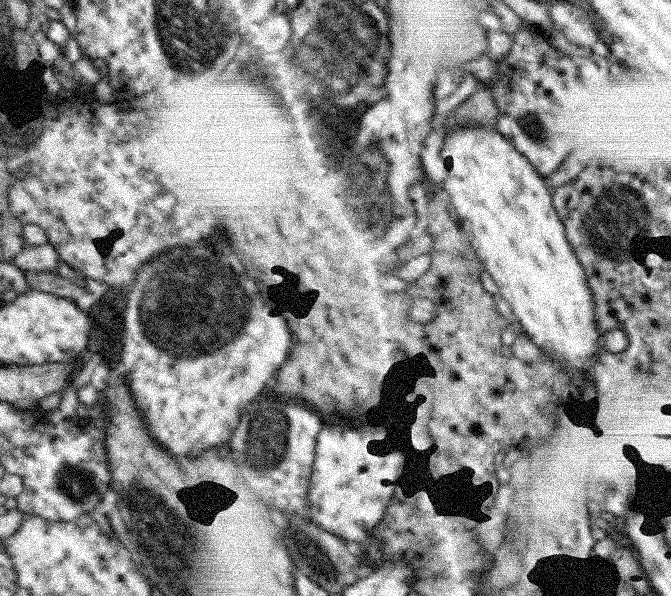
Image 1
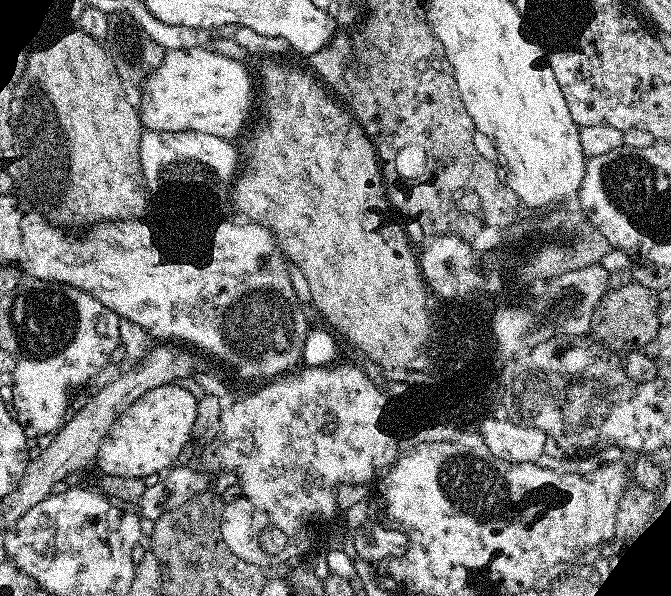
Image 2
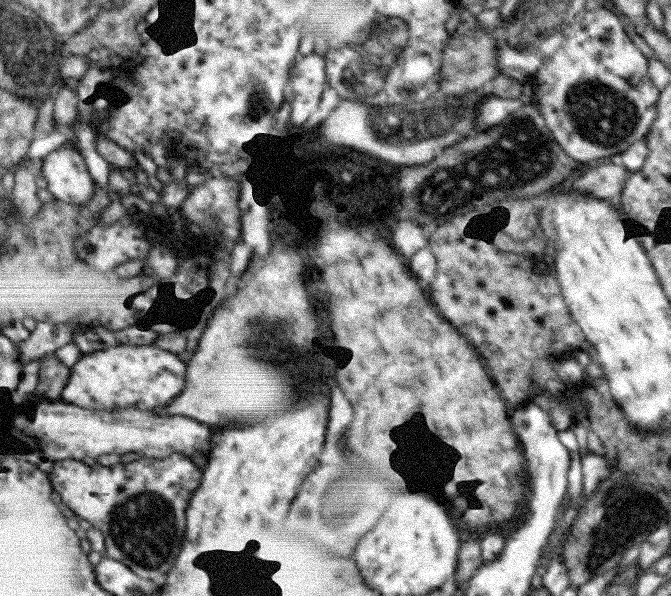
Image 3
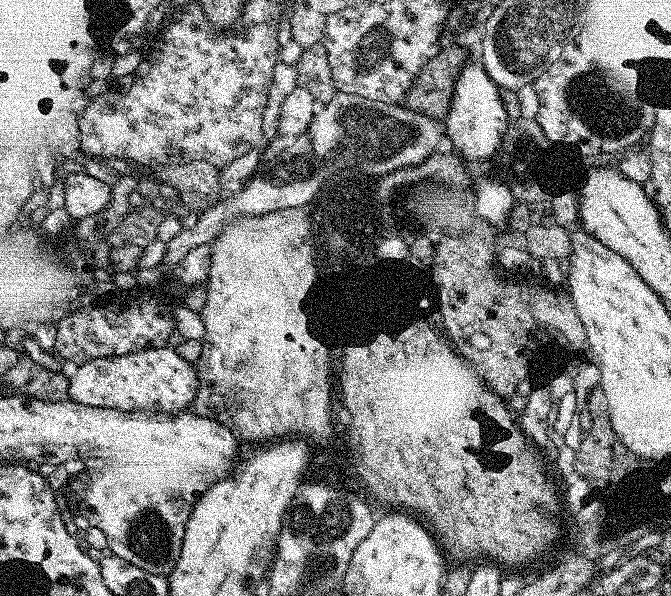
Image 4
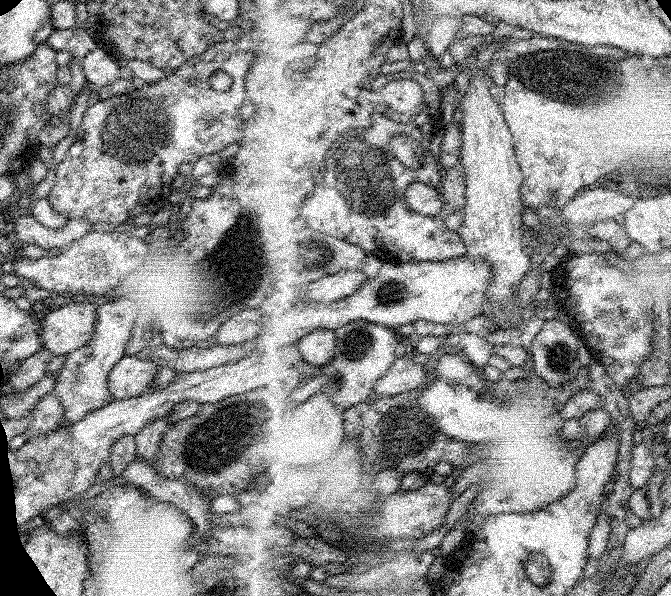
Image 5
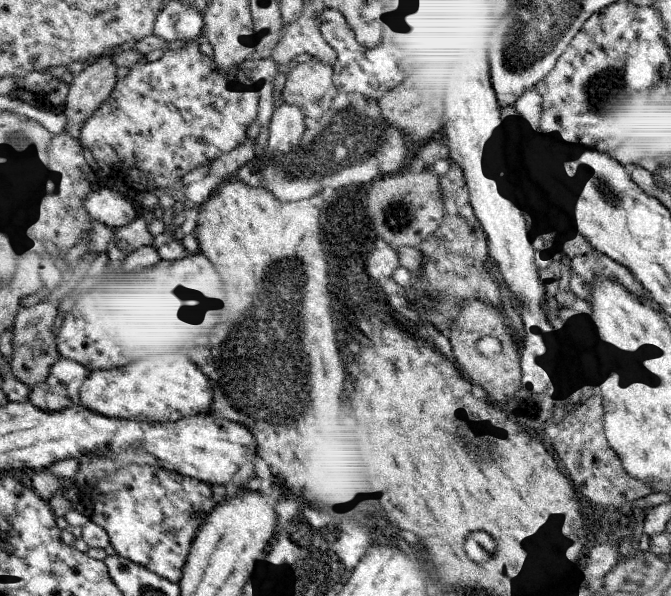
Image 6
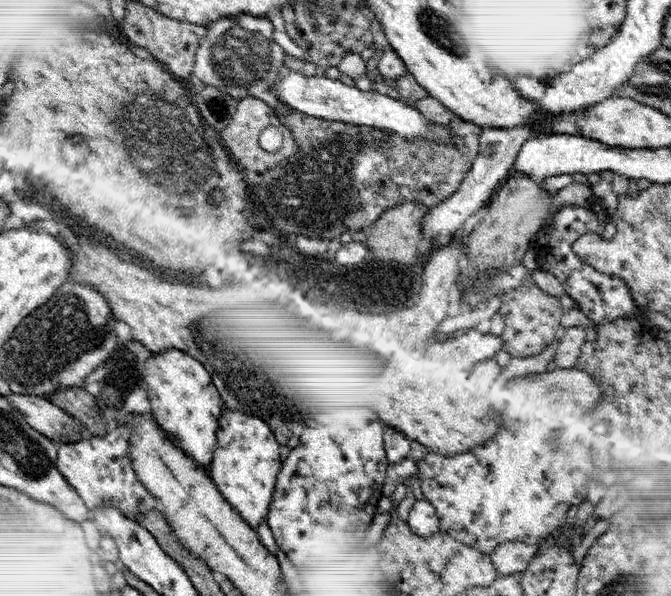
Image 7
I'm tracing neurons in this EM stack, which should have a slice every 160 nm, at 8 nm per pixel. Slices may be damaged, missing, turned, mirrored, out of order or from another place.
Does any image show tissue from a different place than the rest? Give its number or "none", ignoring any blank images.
5

